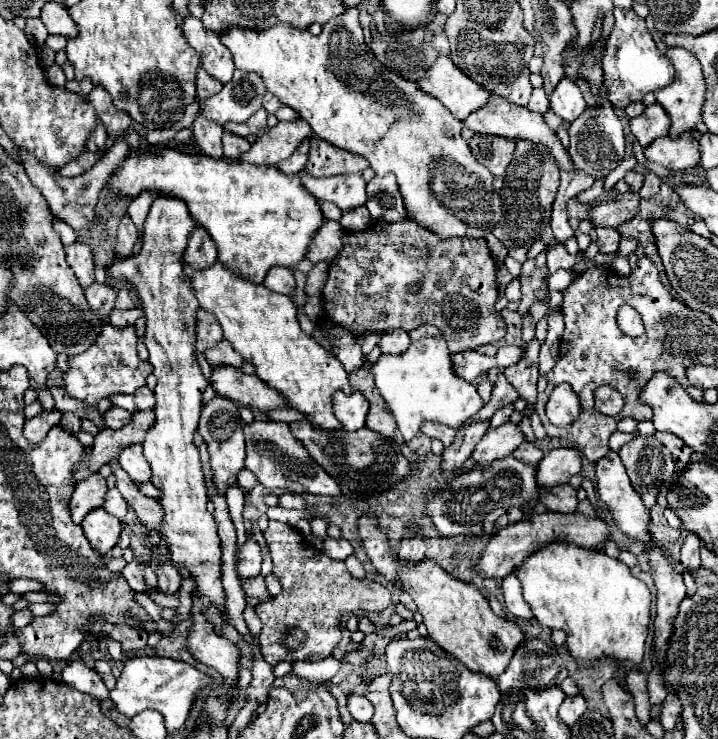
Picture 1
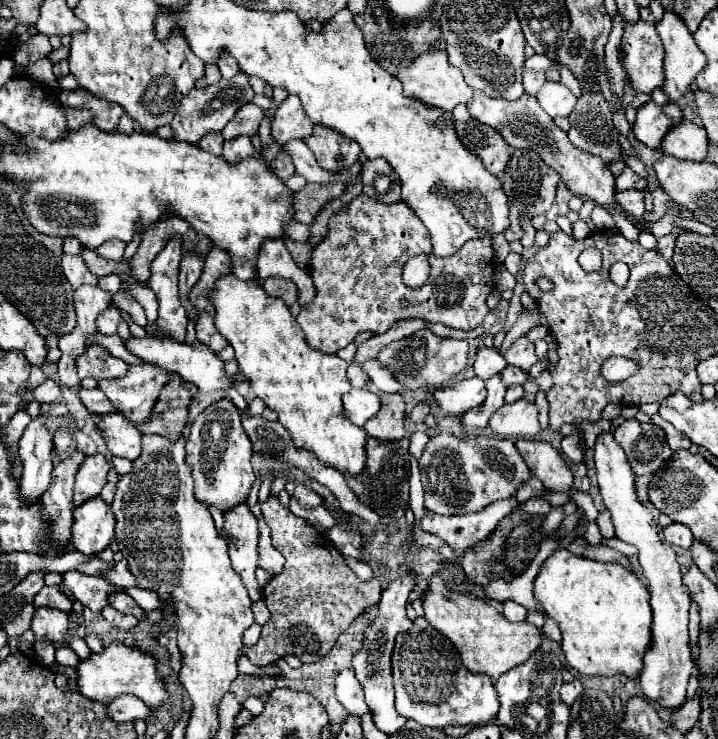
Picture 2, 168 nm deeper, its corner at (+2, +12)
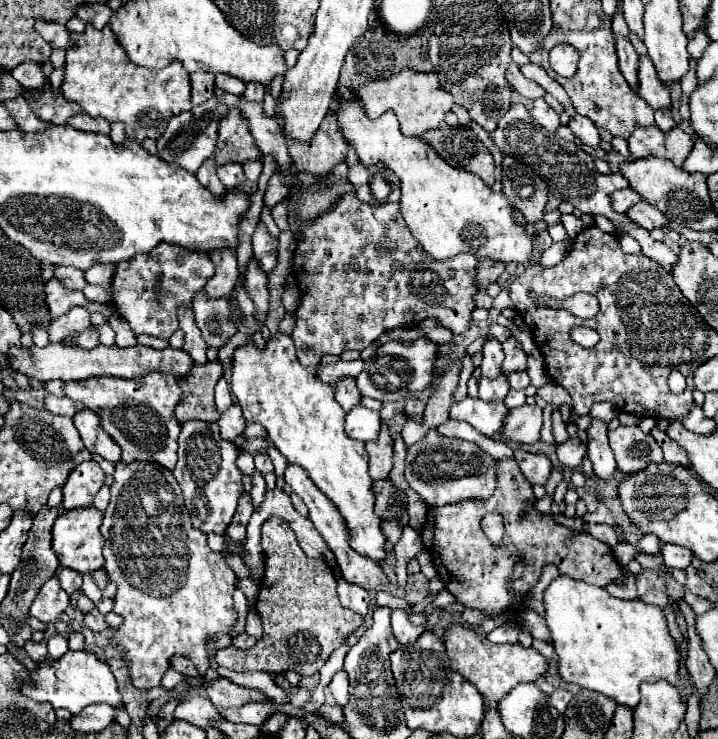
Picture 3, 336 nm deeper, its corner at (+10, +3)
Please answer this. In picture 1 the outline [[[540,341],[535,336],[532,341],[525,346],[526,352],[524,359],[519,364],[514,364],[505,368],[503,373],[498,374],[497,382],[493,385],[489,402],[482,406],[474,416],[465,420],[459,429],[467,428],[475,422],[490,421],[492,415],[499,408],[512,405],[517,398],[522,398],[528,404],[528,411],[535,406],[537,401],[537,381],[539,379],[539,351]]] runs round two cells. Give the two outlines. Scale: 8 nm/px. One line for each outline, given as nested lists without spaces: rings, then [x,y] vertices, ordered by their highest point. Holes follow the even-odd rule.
[[[535,336],[532,341],[525,346],[524,359],[519,364],[514,364],[505,368],[503,376],[505,380],[516,389],[517,395],[528,404],[528,411],[535,406],[537,401],[537,381],[539,379],[539,351],[540,341]]]
[[[503,373],[498,374],[497,382],[495,383],[489,402],[482,406],[474,416],[465,420],[465,424],[459,426],[459,429],[467,428],[467,426],[471,426],[475,424],[475,422],[490,421],[492,415],[494,415],[499,408],[503,408],[506,405],[512,405],[512,403],[519,398],[516,389],[505,380]]]

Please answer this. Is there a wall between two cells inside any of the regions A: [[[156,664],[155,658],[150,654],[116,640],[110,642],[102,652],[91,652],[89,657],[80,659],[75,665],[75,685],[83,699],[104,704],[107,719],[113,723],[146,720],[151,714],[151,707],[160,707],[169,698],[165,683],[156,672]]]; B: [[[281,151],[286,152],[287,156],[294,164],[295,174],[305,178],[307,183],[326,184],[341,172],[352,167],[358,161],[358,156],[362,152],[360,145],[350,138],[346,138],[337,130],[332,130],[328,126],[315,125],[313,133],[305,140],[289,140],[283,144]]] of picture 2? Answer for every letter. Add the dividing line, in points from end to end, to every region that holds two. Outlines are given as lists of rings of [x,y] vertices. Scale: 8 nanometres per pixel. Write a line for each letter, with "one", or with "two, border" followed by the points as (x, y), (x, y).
A: two, border (105, 705), (121, 693), (130, 693), (150, 707)
B: two, border (304, 140), (317, 163), (326, 170), (337, 174)

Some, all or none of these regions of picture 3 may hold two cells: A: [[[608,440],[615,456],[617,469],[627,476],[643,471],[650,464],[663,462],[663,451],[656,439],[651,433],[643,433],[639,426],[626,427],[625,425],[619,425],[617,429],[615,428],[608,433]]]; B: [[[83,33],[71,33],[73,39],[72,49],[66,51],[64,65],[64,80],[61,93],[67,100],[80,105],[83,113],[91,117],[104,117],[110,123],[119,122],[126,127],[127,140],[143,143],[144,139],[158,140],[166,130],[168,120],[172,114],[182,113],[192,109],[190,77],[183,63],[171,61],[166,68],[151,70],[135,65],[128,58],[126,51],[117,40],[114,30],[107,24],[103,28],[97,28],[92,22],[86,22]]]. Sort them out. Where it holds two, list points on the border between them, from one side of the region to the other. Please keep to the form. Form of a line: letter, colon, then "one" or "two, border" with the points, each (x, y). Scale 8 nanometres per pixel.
A: one
B: one

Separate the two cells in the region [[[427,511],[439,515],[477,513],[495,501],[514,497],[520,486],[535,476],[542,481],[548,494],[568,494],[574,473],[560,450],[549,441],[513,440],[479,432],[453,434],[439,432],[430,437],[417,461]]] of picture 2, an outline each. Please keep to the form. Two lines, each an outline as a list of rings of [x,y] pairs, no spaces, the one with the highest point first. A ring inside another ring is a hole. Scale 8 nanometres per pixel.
[[[439,432],[430,437],[420,460],[417,461],[424,490],[424,505],[427,511],[439,515],[465,515],[477,513],[495,501],[514,497],[520,486],[533,476],[517,450],[515,440],[497,435],[484,436],[479,432],[453,434]]]
[[[516,438],[515,445],[531,474],[542,481],[548,494],[568,494],[574,473],[560,450],[549,441]]]

